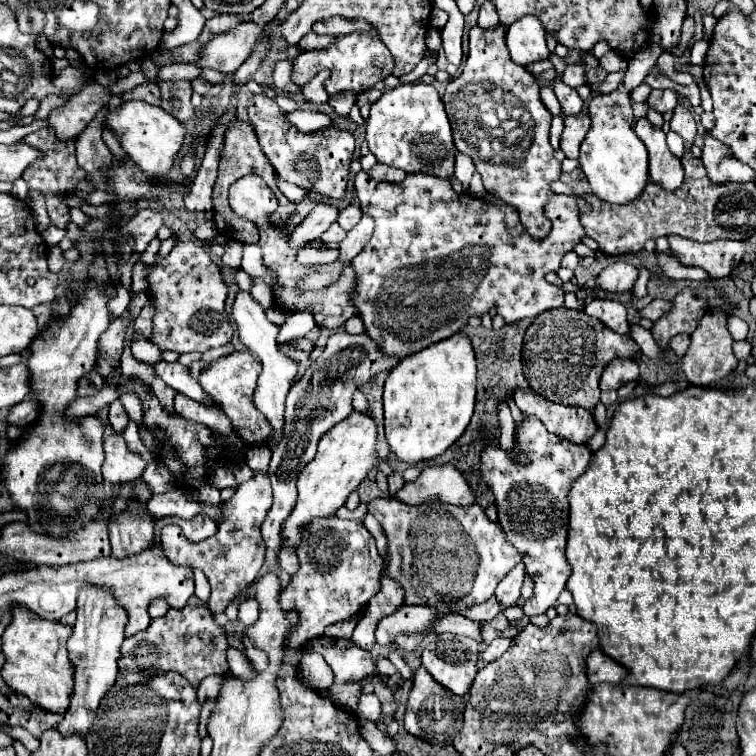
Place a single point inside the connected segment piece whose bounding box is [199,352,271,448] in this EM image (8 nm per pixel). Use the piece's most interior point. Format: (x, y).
(231, 381)

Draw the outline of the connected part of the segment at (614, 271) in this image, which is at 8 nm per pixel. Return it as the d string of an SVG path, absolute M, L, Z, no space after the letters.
M615 262L599 272L597 276L597 288L605 296L619 296L619 294L631 294L635 280L639 276L639 270L627 262Z

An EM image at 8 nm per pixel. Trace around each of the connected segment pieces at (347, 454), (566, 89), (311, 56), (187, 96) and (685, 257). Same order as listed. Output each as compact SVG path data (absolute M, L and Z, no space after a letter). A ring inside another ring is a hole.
M353 412L341 424L335 424L335 428L331 428L323 436L323 440L319 440L315 460L311 460L311 464L307 464L307 468L303 468L303 472L297 478L299 498L291 516L283 522L281 548L297 550L303 538L301 532L307 530L315 518L335 516L335 512L341 506L345 506L347 496L357 490L357 486L363 482L363 478L373 466L379 466L379 470L385 472L387 476L391 474L391 468L377 458L375 440L377 440L377 424L371 416L361 412Z
M555 82L555 96L559 98L561 102L561 116L575 116L581 112L583 108L583 100L579 98L577 90L571 88L571 86L565 86L563 82Z
M353 32L347 36L335 38L327 48L301 52L297 60L293 62L293 82L303 86L305 82L309 82L315 74L319 74L325 68L331 72L331 76L325 82L325 88L331 96L337 92L345 92L345 90L359 92L363 86L373 86L375 82L381 82L385 76L391 74L393 56L391 52L387 52L381 40L371 38L369 34L363 34L363 32Z
M159 82L159 88L161 88L161 108L167 110L173 118L177 120L189 120L195 116L195 108L191 104L191 84L189 82L175 82L175 84L169 84L169 82Z
M667 236L673 252L685 266L703 268L713 280L731 276L741 264L745 244L735 240L713 240L707 244L699 244L695 240L687 240L681 236Z

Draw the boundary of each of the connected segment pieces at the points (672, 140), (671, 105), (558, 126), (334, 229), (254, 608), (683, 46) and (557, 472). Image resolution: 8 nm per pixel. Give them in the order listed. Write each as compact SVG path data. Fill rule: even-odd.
M669 132L669 134L667 134L667 144L669 144L669 150L671 150L671 152L675 152L675 156L677 156L677 158L681 158L681 156L683 156L685 146L683 146L683 140L681 140L681 136L679 136L679 134Z
M653 90L651 96L647 98L647 104L649 104L649 108L657 110L659 114L665 114L665 112L675 110L677 96L673 90Z
M555 116L553 124L551 124L551 146L557 150L559 148L559 136L563 132L563 118Z
M335 222L335 224L331 224L331 228L327 230L327 232L323 232L323 236L321 236L321 240L325 242L325 244L331 244L331 242L341 242L343 240L343 236L345 236L347 232Z
M247 598L247 602L243 602L241 608L239 608L239 620L245 626L251 626L257 618L259 618L259 606L257 606L257 602L251 600L251 598Z
M685 16L685 22L683 22L683 28L681 28L681 40L675 48L671 48L669 52L675 54L675 56L681 56L689 46L691 46L691 38L695 34L695 22L691 16Z
M525 420L519 428L515 444L515 462L509 460L503 448L487 446L481 458L481 478L493 490L499 512L499 526L507 540L523 556L527 574L535 582L533 596L523 604L527 616L545 614L549 606L563 592L571 566L565 558L567 524L569 524L569 502L567 492L577 476L581 476L591 460L591 450L585 444L571 444L565 438L549 434L541 420ZM525 452L531 458L529 466L521 466L517 454Z

